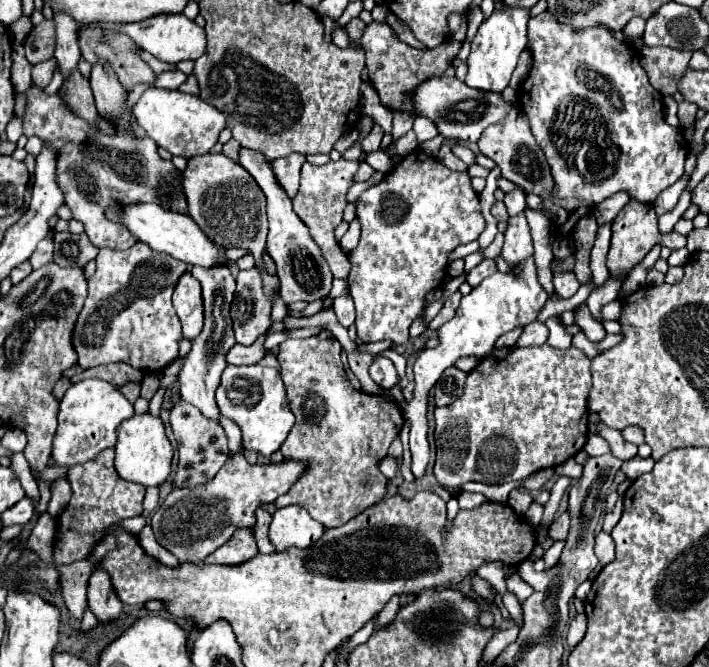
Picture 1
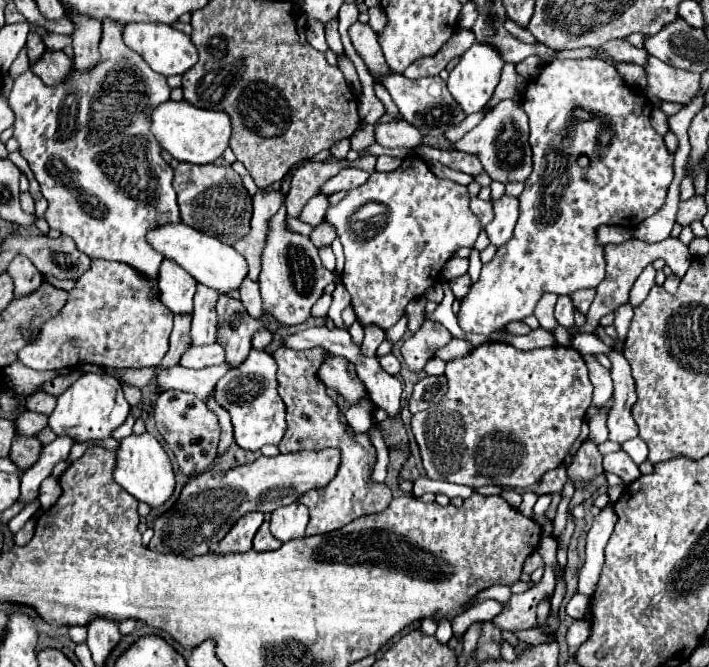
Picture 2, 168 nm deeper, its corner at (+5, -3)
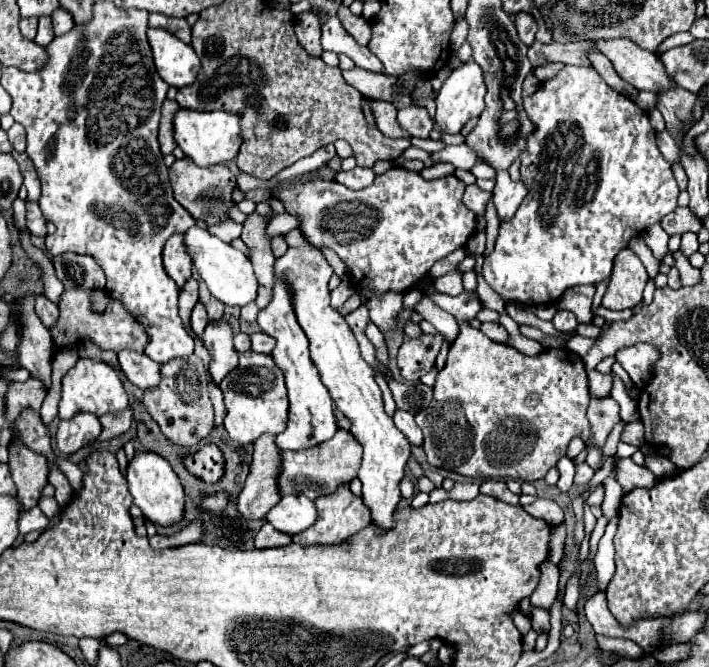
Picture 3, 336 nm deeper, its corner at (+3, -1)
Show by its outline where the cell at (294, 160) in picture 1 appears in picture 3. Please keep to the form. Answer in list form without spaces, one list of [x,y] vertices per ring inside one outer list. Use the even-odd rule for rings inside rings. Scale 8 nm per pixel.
[[[253,211],[251,215],[247,215],[243,223],[243,233],[241,233],[243,243],[249,249],[249,261],[253,263],[255,277],[259,281],[259,291],[255,299],[259,309],[263,309],[269,303],[271,289],[273,289],[275,255],[271,251],[271,237],[267,235],[267,225],[269,225],[269,219]]]

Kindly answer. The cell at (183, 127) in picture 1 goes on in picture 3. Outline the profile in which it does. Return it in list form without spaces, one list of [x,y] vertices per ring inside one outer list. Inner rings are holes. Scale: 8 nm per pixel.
[[[179,109],[173,117],[173,131],[175,131],[175,141],[181,147],[181,151],[201,167],[209,167],[209,165],[217,165],[217,163],[235,159],[239,153],[239,147],[241,147],[239,119],[237,119],[237,115],[231,115],[225,111]]]

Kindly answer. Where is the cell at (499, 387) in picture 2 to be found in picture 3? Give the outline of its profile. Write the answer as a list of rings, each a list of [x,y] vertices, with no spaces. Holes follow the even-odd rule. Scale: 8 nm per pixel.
[[[429,281],[423,293],[437,307],[451,313],[461,327],[447,363],[437,375],[433,401],[414,416],[423,431],[427,463],[441,469],[447,465],[469,479],[481,475],[485,479],[537,481],[565,455],[569,441],[581,435],[588,452],[586,462],[599,470],[602,450],[589,443],[591,431],[585,417],[589,381],[581,357],[565,347],[545,349],[529,357],[511,345],[485,337],[467,323],[483,309],[475,291],[449,297],[433,291],[433,281]]]

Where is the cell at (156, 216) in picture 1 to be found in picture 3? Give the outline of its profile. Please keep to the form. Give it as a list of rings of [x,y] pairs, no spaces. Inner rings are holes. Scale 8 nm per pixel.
[[[193,225],[185,233],[185,247],[193,265],[197,267],[199,277],[205,281],[207,289],[215,299],[219,299],[225,305],[237,305],[237,307],[243,307],[255,299],[257,279],[253,275],[253,265],[245,253],[231,247],[229,243],[223,243],[219,237],[211,235],[207,229],[201,229],[197,225]]]

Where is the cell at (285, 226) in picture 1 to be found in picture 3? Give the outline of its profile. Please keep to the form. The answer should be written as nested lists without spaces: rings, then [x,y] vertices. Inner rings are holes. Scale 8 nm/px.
[[[275,275],[275,287],[273,287],[273,299],[265,309],[259,311],[257,323],[259,327],[277,339],[275,349],[271,351],[275,363],[285,373],[285,383],[289,391],[289,423],[287,429],[275,437],[275,443],[281,451],[285,449],[307,449],[313,445],[319,445],[327,439],[331,439],[337,431],[335,415],[333,415],[333,401],[329,391],[323,387],[319,373],[309,357],[309,341],[305,339],[305,333],[301,331],[301,325],[297,323],[297,315],[293,315],[293,295],[291,287],[285,279]]]

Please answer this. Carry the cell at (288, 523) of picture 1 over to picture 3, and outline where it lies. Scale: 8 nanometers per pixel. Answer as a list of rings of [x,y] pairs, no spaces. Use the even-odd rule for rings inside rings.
[[[287,495],[267,513],[267,521],[285,535],[295,535],[309,529],[315,519],[315,505],[305,495]]]

